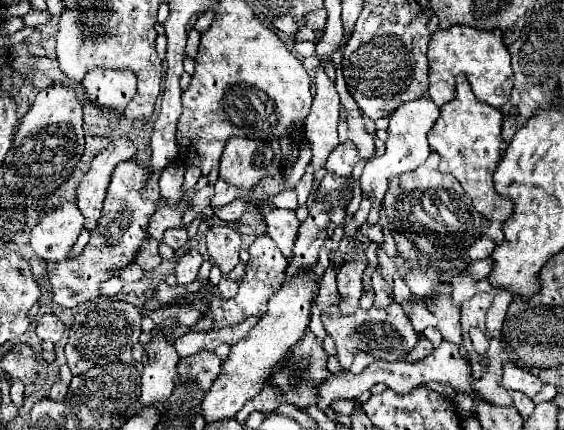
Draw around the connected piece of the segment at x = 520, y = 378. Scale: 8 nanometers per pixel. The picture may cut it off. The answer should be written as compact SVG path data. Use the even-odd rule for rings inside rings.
M506 364L504 366L504 378L502 378L502 384L506 390L520 390L524 392L528 398L534 398L540 388L542 388L542 380L514 364Z

